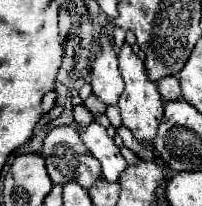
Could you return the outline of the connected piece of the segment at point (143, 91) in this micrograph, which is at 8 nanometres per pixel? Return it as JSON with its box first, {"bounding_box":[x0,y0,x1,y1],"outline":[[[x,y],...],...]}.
{"bounding_box":[118,42,162,144],"outline":[[[128,42],[122,44],[120,52],[118,52],[118,62],[120,62],[120,72],[122,72],[122,78],[124,78],[124,92],[120,94],[120,100],[118,100],[118,106],[120,106],[120,112],[122,112],[122,124],[132,130],[132,134],[140,140],[140,142],[150,142],[152,144],[152,138],[156,134],[156,126],[160,124],[160,118],[162,118],[162,96],[158,92],[158,86],[148,78],[148,70],[144,66],[144,60],[138,58],[138,54],[132,50],[132,46]]]}

